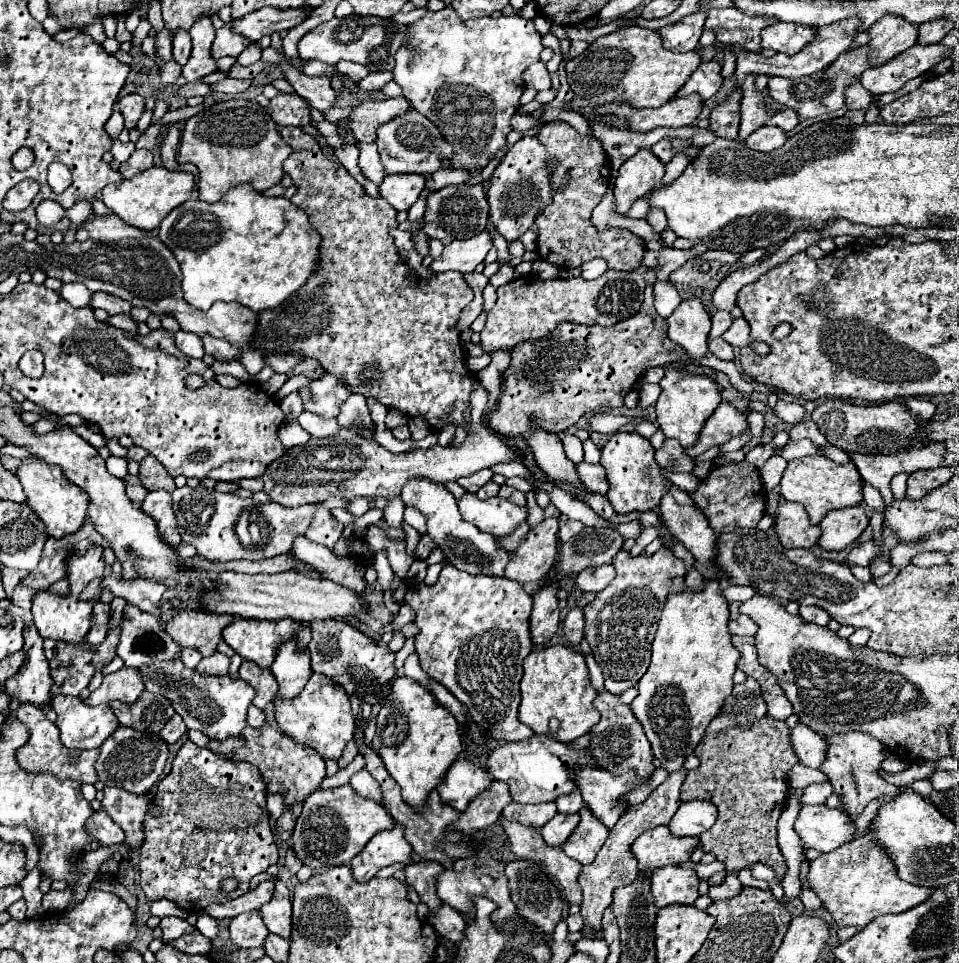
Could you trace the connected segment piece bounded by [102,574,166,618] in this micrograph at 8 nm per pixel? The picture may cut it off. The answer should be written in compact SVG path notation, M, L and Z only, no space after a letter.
M110 574L102 580L102 588L110 590L114 596L124 598L126 602L138 606L144 612L160 618L160 598L166 590L164 582L148 582L148 578L132 578L132 582L124 582L120 574Z

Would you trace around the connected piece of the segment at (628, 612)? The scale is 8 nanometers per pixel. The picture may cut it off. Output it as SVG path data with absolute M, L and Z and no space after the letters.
M660 548L654 556L642 554L636 558L630 558L628 552L618 552L612 564L616 568L614 582L598 592L594 602L584 608L584 638L602 668L606 690L622 694L624 690L636 686L646 674L660 612L668 594L684 590L686 568L680 558L676 562L676 556L668 548Z

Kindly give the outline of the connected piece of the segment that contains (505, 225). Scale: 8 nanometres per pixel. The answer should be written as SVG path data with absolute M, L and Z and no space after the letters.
M522 136L514 146L508 148L502 162L496 166L490 178L490 220L496 230L508 240L518 240L536 220L536 216L550 202L550 174L552 170L546 166L552 162L552 156L544 150L536 136Z

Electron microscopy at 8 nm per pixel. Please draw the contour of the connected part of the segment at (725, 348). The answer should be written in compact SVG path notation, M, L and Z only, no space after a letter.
M708 338L708 348L722 360L734 360L734 350L724 338Z

